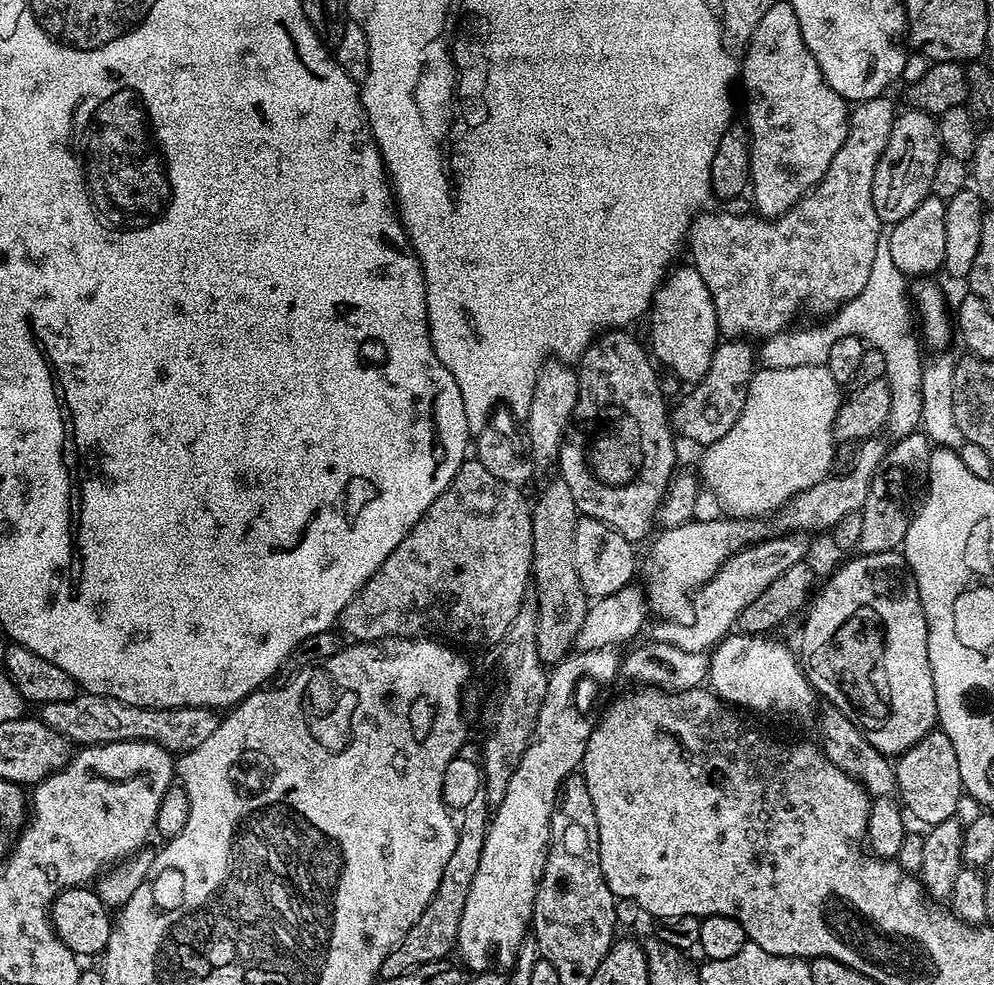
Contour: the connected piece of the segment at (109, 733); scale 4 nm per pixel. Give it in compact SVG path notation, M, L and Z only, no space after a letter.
M78 694L73 700L41 704L38 718L50 730L76 746L109 744L123 740L149 740L173 754L193 752L214 734L218 716L211 708L139 708L109 696Z

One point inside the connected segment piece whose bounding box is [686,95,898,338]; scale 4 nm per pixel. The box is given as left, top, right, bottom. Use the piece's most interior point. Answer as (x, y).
(760, 271)

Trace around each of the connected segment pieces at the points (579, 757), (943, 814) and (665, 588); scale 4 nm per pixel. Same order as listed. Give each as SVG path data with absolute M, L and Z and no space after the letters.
M608 650L579 651L565 656L548 673L546 698L538 714L536 732L518 770L514 770L514 778L510 778L502 802L495 805L491 813L478 874L474 874L466 906L462 909L462 920L458 922L454 952L460 955L459 963L465 969L487 969L492 951L496 951L497 958L505 966L511 965L520 943L529 935L534 898L548 861L552 814L556 811L564 780L583 765L588 745L590 724L575 705L575 688L584 677L601 681L617 678L618 660L612 655Z
M927 732L918 743L901 752L895 761L894 771L895 791L900 792L899 803L911 819L913 816L914 819L921 820L924 826L931 826L956 816L956 807L964 792L964 783L958 770L958 754L954 754L954 745L944 732Z
M693 518L687 524L678 525L676 528L666 528L652 544L648 552L648 561L643 561L642 576L646 585L646 599L650 605L651 615L664 622L684 622L692 614L692 595L702 585L710 582L718 574L718 570L732 556L742 549L747 548L761 540L769 539L768 520L764 518L723 518L724 520L700 520Z

